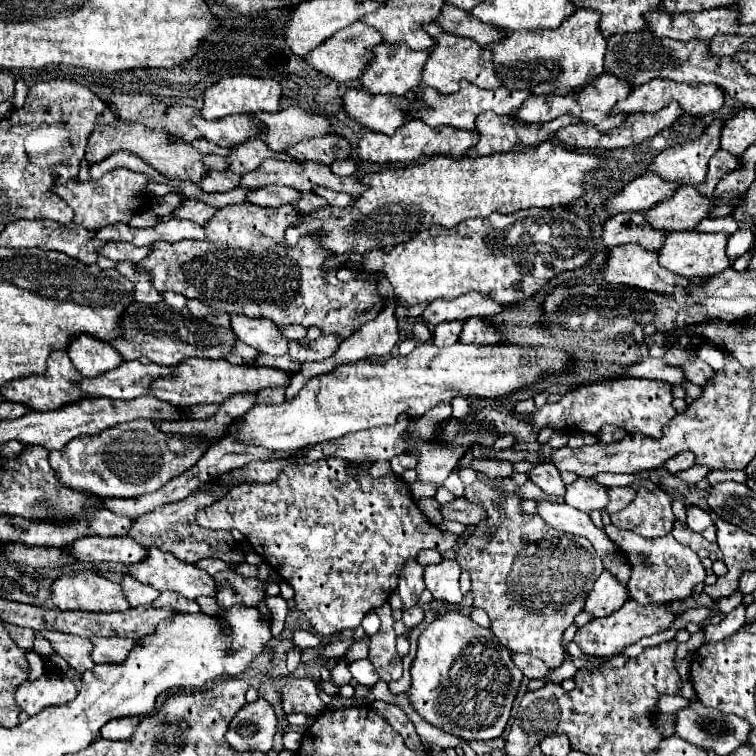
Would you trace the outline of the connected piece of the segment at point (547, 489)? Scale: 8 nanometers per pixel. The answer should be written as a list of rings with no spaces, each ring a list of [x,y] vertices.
[[[535,466],[531,472],[527,472],[529,480],[535,482],[545,494],[551,496],[563,496],[565,484],[559,476],[559,470],[555,470],[555,466]]]

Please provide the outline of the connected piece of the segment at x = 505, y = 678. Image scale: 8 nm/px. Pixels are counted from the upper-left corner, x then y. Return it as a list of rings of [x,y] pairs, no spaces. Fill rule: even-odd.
[[[451,612],[431,622],[421,632],[417,654],[411,664],[411,688],[407,690],[407,700],[425,722],[433,726],[451,726],[453,730],[449,732],[453,732],[455,736],[467,742],[493,740],[493,738],[499,738],[505,730],[521,680],[523,680],[523,674],[515,670],[515,664],[511,662],[511,652],[495,638],[491,630],[481,628],[461,612]]]

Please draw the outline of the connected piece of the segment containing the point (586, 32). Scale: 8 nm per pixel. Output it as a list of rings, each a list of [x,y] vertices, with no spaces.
[[[579,8],[557,30],[511,32],[503,42],[487,46],[493,50],[493,62],[503,74],[503,86],[509,90],[527,90],[531,94],[559,94],[567,96],[605,72],[603,60],[607,52],[607,38],[599,32],[601,14],[591,8]]]

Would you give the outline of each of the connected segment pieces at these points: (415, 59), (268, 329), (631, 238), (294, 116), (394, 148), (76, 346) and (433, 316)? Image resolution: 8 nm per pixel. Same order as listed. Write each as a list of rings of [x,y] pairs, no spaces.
[[[383,42],[383,44],[375,46],[373,54],[375,54],[373,62],[367,66],[367,70],[361,76],[361,82],[363,82],[365,92],[405,96],[407,92],[415,90],[421,84],[421,70],[423,70],[423,66],[425,66],[425,62],[429,58],[429,52],[427,50],[415,52],[415,50],[411,50],[403,42],[393,42],[393,44]]]
[[[235,314],[231,318],[231,328],[241,342],[253,346],[259,354],[283,356],[289,350],[289,342],[269,318],[247,318],[243,314]]]
[[[623,212],[611,216],[603,226],[603,244],[609,248],[621,244],[641,244],[647,250],[659,250],[665,242],[667,232],[655,230],[647,220],[645,212]]]
[[[293,106],[273,114],[259,112],[253,116],[259,118],[265,126],[261,140],[267,142],[275,152],[285,152],[289,146],[295,146],[303,140],[335,134],[333,124],[325,116],[311,114]]]
[[[411,120],[407,122],[407,126],[403,126],[403,130],[397,130],[393,136],[387,134],[379,134],[379,132],[369,132],[365,134],[359,142],[357,142],[357,156],[359,160],[367,160],[367,162],[415,162],[421,156],[449,156],[453,160],[461,160],[467,156],[467,150],[475,148],[475,144],[479,142],[479,134],[477,132],[467,132],[467,130],[451,130],[451,128],[431,128],[427,126],[423,120]]]
[[[85,334],[75,338],[75,342],[71,342],[67,354],[83,378],[101,376],[123,362],[121,354],[111,344],[99,342]]]
[[[479,292],[463,294],[455,300],[435,300],[427,306],[423,312],[423,322],[435,326],[439,322],[451,322],[451,320],[469,320],[473,316],[487,316],[495,318],[501,314],[507,306],[497,304],[493,298],[483,296]]]

